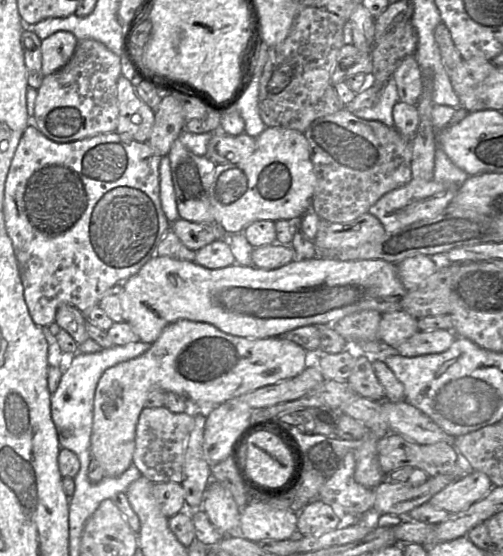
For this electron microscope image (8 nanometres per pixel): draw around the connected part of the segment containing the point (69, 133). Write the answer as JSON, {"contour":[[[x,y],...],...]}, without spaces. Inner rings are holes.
{"contour":[[[92,39],[77,42],[73,56],[55,73],[45,76],[34,107],[33,124],[57,143],[71,143],[99,134],[115,132],[118,125],[117,81],[121,58]]]}

